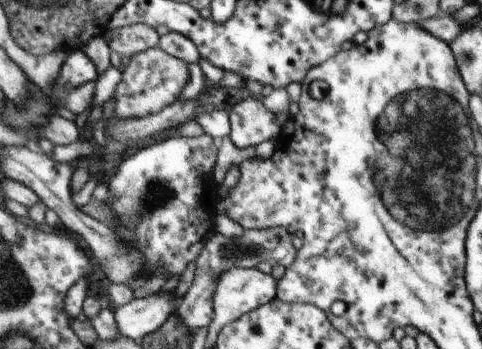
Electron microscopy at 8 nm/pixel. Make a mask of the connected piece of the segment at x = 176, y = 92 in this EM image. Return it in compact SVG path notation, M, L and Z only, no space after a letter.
M158 47L149 48L118 63L122 68L121 81L112 97L115 101L114 118L118 120L139 119L159 113L181 97L190 78L187 63Z

